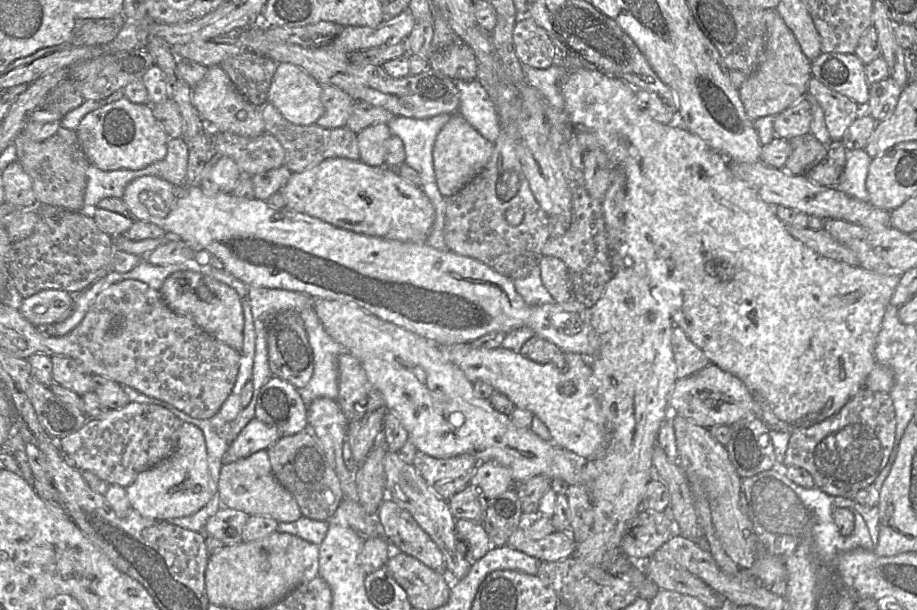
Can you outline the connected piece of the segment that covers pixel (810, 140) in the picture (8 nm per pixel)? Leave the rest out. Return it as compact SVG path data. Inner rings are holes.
M811 132L788 141L792 151L782 169L789 174L806 175L827 157L828 146L819 142Z

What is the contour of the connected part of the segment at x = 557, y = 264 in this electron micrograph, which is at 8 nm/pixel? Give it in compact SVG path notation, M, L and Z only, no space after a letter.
M542 255L539 265L542 283L555 302L563 303L574 299L570 273L562 260Z

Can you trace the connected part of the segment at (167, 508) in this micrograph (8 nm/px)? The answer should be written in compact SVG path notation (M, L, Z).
M184 422L175 452L138 474L125 489L130 507L150 519L168 521L197 512L212 497L203 432L197 426Z

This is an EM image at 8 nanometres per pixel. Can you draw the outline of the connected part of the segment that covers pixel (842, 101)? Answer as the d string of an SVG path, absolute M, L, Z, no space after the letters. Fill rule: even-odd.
M813 76L809 80L806 94L823 109L825 125L831 141L841 140L862 111L855 101L831 90Z

